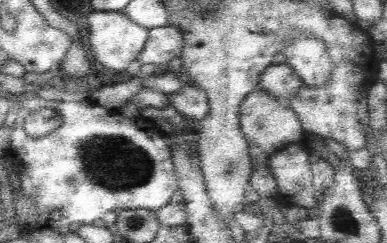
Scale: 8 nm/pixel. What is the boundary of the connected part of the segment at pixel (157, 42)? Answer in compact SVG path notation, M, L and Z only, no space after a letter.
M167 23L165 26L154 27L149 30L145 47L138 55L142 65L166 65L181 56L183 49L183 32L179 27Z

